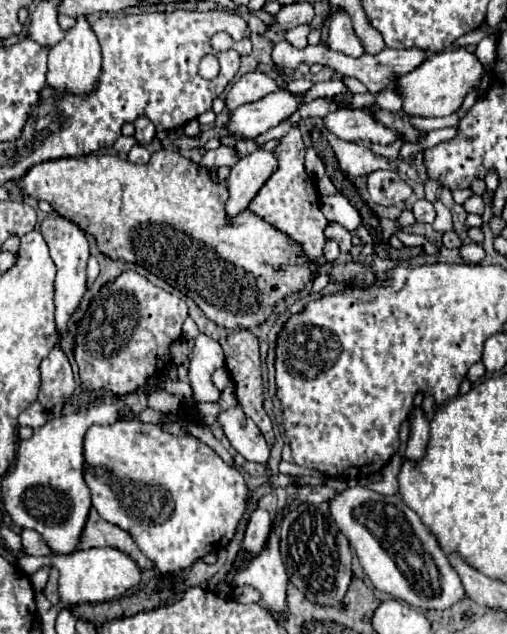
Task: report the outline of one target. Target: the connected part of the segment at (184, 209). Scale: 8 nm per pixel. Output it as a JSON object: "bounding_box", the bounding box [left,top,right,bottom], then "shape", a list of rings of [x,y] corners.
{"bounding_box":[16,149,384,445],"shape":[[[160,149],[152,153],[152,161],[148,165],[134,165],[128,159],[118,155],[82,155],[82,157],[64,157],[50,159],[30,167],[16,185],[36,201],[48,201],[56,213],[78,223],[86,233],[94,235],[98,249],[112,259],[122,259],[130,263],[138,263],[150,273],[158,275],[164,281],[170,281],[172,287],[188,295],[204,315],[214,321],[218,327],[228,329],[244,329],[242,333],[232,333],[226,337],[222,345],[226,367],[236,385],[236,399],[246,417],[250,417],[268,445],[274,445],[274,429],[272,421],[264,411],[264,383],[262,383],[262,367],[260,361],[260,343],[258,337],[250,331],[258,325],[264,325],[266,319],[274,313],[274,307],[286,299],[290,293],[300,293],[306,283],[310,283],[318,275],[328,275],[330,281],[348,283],[350,287],[368,287],[376,283],[384,283],[368,263],[328,263],[328,261],[312,261],[302,251],[302,245],[296,243],[286,233],[268,225],[264,219],[256,217],[252,211],[244,209],[238,215],[230,217],[226,213],[228,187],[220,181],[214,181],[210,171],[200,163],[194,163],[180,155],[178,149]]]}

